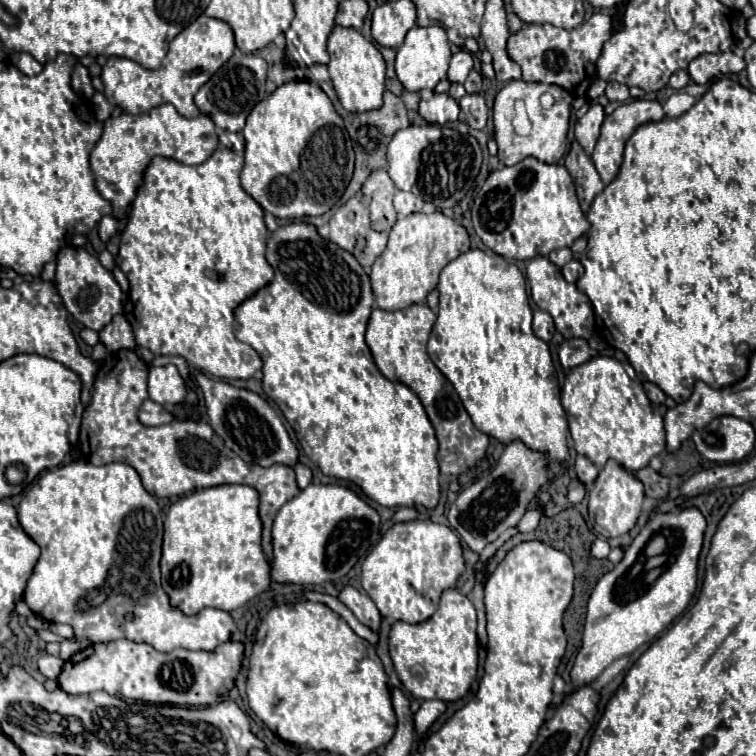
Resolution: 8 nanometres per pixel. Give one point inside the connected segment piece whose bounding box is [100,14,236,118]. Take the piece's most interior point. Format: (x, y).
(198, 51)

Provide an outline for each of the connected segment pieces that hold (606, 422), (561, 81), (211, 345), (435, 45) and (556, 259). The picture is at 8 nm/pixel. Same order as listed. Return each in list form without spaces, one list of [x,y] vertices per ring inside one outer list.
[[[596,356],[566,376],[562,406],[566,410],[568,428],[574,450],[594,462],[600,470],[606,460],[614,458],[622,468],[636,472],[648,466],[650,458],[666,446],[664,422],[656,406],[648,400],[632,366],[608,356]]]
[[[592,14],[592,18],[572,30],[556,28],[552,24],[524,24],[508,38],[508,56],[520,64],[524,82],[556,84],[568,90],[574,98],[586,96],[590,84],[596,80],[596,60],[602,44],[610,38],[612,20],[606,14]]]
[[[218,148],[198,166],[186,166],[162,156],[152,158],[144,170],[144,182],[130,204],[116,258],[118,268],[130,282],[124,316],[134,330],[136,344],[156,356],[182,356],[194,368],[224,380],[246,380],[262,368],[256,350],[234,336],[234,308],[274,276],[272,266],[266,262],[268,228],[264,224],[264,210],[240,186],[242,166],[244,158],[230,148]]]
[[[414,26],[412,30],[408,30],[404,44],[396,52],[396,76],[402,82],[402,86],[410,92],[420,92],[424,88],[432,90],[442,78],[446,78],[450,56],[452,50],[442,26]]]
[[[562,248],[562,250],[554,250],[554,252],[550,252],[548,254],[548,260],[552,262],[552,264],[556,264],[556,266],[564,266],[564,264],[568,264],[570,260],[572,260],[572,250],[570,248]]]

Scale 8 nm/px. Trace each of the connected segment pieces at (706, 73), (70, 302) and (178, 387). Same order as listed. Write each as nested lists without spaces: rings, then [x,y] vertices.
[[[728,50],[720,54],[700,54],[690,62],[688,74],[696,84],[706,84],[726,74],[738,74],[740,70],[744,70],[744,66],[744,58]]]
[[[64,246],[64,250],[60,250],[60,254],[56,258],[56,274],[54,274],[52,282],[56,286],[56,292],[60,294],[66,310],[78,322],[82,322],[86,328],[100,332],[106,324],[110,324],[112,316],[116,316],[122,310],[124,294],[122,294],[118,282],[114,280],[112,272],[108,272],[98,262],[98,258],[92,256],[90,252],[86,252],[84,248]]]
[[[174,364],[148,368],[148,394],[158,404],[178,404],[186,396],[186,384]]]

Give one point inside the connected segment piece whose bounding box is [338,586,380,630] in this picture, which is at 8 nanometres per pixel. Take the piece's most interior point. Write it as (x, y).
(364, 609)

